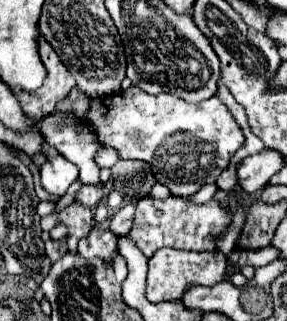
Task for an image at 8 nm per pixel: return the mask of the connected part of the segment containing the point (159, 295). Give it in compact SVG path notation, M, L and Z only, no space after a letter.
M160 248L148 264L148 286L146 298L150 302L164 302L164 300L178 300L190 286L214 286L226 278L228 258L222 252L186 252L176 248Z

